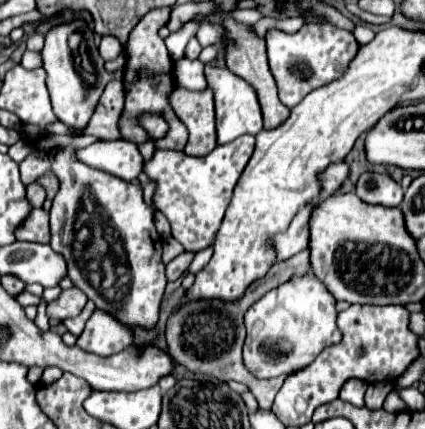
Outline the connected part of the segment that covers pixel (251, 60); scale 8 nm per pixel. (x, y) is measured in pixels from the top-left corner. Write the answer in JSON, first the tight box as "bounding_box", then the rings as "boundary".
{"bounding_box":[220,16,290,130],"boundary":[[[226,16],[220,22],[220,26],[224,28],[222,44],[224,44],[226,68],[230,72],[234,72],[236,76],[240,76],[242,80],[246,80],[256,90],[256,96],[258,96],[258,102],[260,102],[260,108],[262,108],[262,116],[264,116],[264,128],[266,130],[278,128],[282,122],[286,122],[286,118],[290,116],[290,110],[278,100],[278,88],[276,88],[274,76],[270,74],[268,60],[266,60],[266,44],[264,44],[264,38],[256,36],[254,30],[252,30],[252,26],[240,24],[240,22],[236,22],[230,16]]]}

